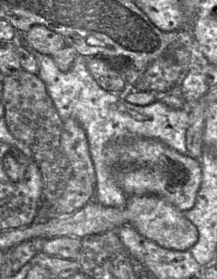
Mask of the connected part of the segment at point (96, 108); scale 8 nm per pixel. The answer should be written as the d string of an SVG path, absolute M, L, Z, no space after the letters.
M33 49L30 50L38 63L39 71L37 75L44 82L60 119L62 121L70 118L75 119L86 132L89 151L96 174L94 199L97 202L105 206L120 208L125 206L127 200L127 195L118 185L112 171L111 147L113 145L135 139L150 138L163 142L180 154L187 153L186 133L189 127L189 111L187 108L179 110L172 109L160 100L146 106L131 104L123 98L123 95L109 93L96 83L87 68L87 57L78 55L72 68L68 72L62 72L51 56L41 54Z

